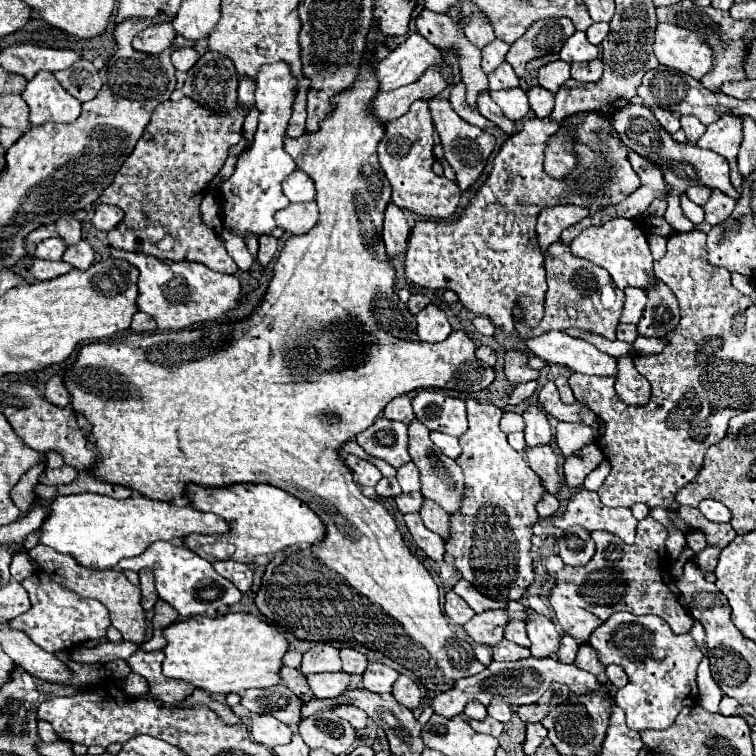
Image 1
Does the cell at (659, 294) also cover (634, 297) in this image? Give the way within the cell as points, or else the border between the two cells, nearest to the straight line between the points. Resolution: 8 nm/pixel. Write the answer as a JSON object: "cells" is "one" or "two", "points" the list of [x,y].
{"cells":"two","points":[[637,324],[638,321],[641,319],[642,311],[645,311],[646,308],[647,295],[644,289]]}

